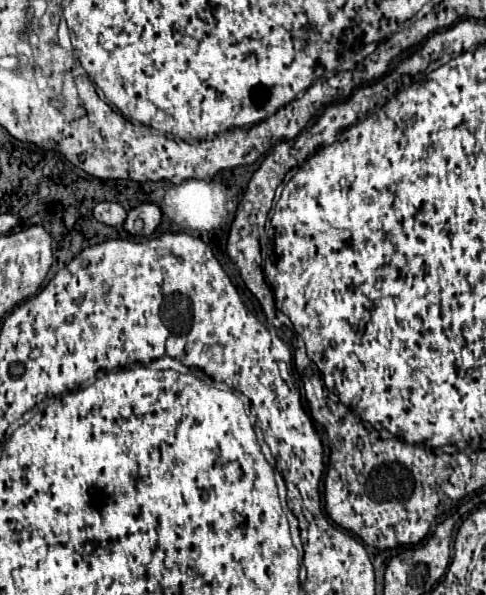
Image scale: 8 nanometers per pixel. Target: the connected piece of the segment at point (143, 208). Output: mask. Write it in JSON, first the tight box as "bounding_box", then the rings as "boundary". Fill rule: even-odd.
{"bounding_box":[123,203,161,237],"boundary":[[[145,203],[145,205],[139,205],[139,207],[135,207],[127,213],[127,219],[125,219],[123,227],[131,235],[147,237],[157,229],[159,223],[161,223],[159,207],[153,205],[153,203]]]}

